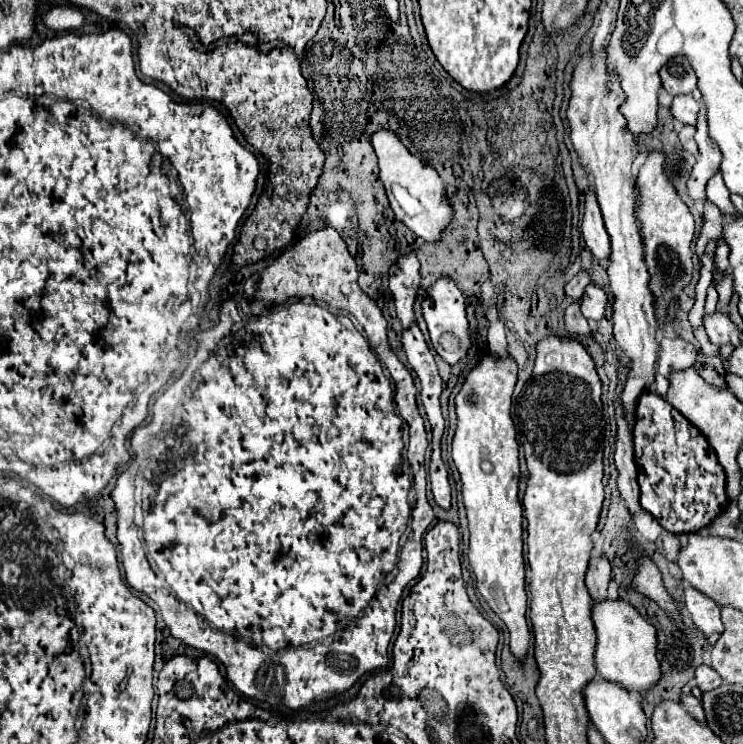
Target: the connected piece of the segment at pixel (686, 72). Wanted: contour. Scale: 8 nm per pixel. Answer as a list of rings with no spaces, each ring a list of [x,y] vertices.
[[[673,57],[669,59],[661,71],[661,83],[671,95],[691,93],[697,87],[697,77],[693,75],[693,69],[689,67],[689,61],[685,57]]]

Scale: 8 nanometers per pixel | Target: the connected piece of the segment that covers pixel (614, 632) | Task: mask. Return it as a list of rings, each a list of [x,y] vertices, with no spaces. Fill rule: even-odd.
[[[621,599],[593,603],[593,621],[597,629],[597,675],[601,675],[605,681],[623,685],[627,691],[643,693],[655,687],[661,679],[661,663],[657,659],[657,635],[653,625],[649,625],[631,603]]]

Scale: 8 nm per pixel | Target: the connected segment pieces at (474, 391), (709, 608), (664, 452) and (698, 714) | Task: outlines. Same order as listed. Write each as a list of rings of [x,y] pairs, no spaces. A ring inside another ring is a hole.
[[[491,355],[483,357],[481,363],[467,373],[465,383],[455,397],[457,407],[457,431],[453,437],[453,463],[461,475],[461,495],[469,519],[469,565],[475,575],[475,585],[487,605],[505,621],[511,641],[513,657],[523,663],[531,633],[527,627],[527,593],[525,593],[525,559],[523,559],[523,507],[519,503],[519,445],[517,433],[511,421],[511,395],[517,381],[517,363],[511,357],[495,359]]]
[[[685,587],[685,595],[683,595],[683,603],[695,623],[695,627],[703,633],[703,635],[711,635],[711,633],[723,633],[723,621],[721,621],[721,609],[717,603],[713,603],[713,599],[709,599],[707,595],[699,593],[693,587]]]
[[[649,391],[641,395],[633,443],[639,469],[641,507],[651,513],[665,531],[673,535],[695,533],[727,509],[727,479],[721,463],[717,463],[717,455],[713,455],[705,435],[683,419],[663,397]]]
[[[685,695],[685,697],[681,699],[681,705],[687,709],[687,713],[689,713],[693,719],[697,719],[699,723],[703,723],[703,721],[705,721],[703,705],[701,705],[701,701],[699,701],[699,699],[695,699],[693,695]]]

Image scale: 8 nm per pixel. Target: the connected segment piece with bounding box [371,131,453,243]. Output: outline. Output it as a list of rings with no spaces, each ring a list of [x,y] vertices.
[[[377,131],[371,141],[379,157],[379,177],[387,189],[387,197],[395,217],[423,241],[439,241],[441,233],[453,219],[453,205],[445,193],[445,185],[437,171],[413,157],[393,131]]]

